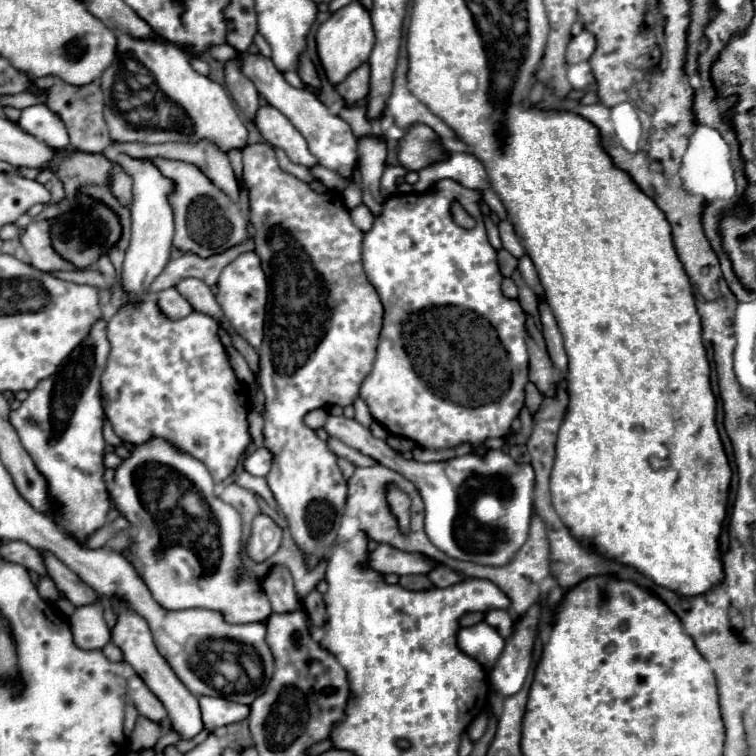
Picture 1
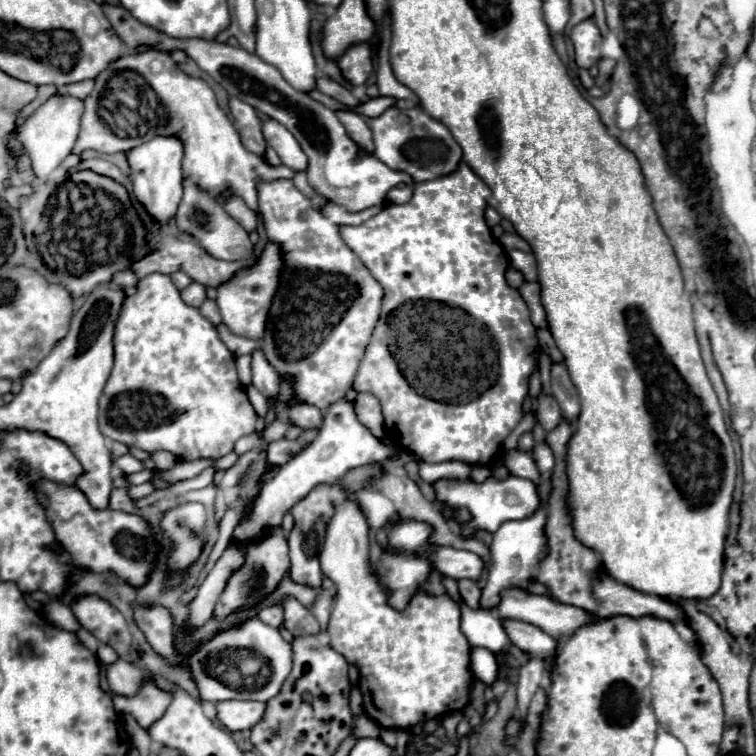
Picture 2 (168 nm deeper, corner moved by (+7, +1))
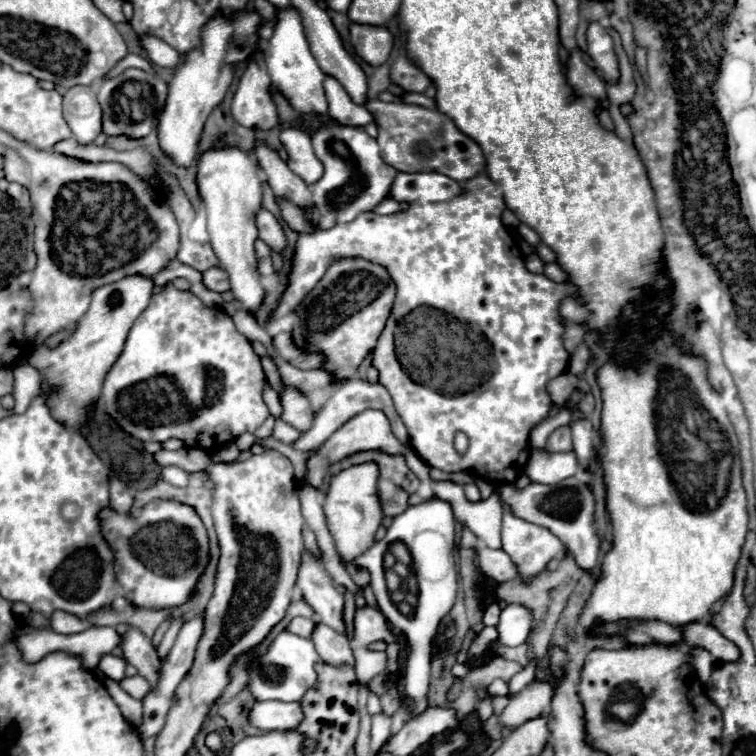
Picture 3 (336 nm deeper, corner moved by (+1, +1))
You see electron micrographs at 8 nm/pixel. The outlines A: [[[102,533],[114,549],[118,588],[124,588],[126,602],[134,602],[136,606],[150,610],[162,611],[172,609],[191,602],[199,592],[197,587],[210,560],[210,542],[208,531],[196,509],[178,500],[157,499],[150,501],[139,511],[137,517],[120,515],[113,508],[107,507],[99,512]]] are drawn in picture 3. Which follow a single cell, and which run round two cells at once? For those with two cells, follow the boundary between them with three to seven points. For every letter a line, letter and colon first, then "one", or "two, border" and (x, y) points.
A: one

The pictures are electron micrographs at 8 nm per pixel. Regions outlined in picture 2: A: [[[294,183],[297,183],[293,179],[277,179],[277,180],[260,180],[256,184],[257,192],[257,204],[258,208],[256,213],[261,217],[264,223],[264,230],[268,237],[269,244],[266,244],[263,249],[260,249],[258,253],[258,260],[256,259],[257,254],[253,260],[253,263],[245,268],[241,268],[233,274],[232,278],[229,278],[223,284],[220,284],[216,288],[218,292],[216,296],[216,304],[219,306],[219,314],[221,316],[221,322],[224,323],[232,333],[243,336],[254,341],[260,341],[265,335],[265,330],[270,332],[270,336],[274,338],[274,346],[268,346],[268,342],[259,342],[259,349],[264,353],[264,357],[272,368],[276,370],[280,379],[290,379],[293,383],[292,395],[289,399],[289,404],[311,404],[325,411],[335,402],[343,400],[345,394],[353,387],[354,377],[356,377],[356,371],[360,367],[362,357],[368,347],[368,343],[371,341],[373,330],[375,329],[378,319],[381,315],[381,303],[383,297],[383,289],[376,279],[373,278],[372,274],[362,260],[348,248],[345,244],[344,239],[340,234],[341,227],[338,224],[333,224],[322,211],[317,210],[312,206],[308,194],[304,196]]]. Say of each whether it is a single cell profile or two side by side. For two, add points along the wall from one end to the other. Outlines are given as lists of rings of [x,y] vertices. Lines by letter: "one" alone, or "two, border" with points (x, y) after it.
A: two, border (269, 243), (273, 242), (278, 247), (282, 266), (275, 292), (270, 300), (265, 329)

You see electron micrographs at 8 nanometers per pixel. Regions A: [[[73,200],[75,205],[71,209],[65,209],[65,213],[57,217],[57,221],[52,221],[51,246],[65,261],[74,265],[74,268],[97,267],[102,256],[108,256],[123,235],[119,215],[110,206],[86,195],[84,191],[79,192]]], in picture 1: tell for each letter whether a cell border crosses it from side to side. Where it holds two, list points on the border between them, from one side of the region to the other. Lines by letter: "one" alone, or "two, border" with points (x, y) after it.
A: one

